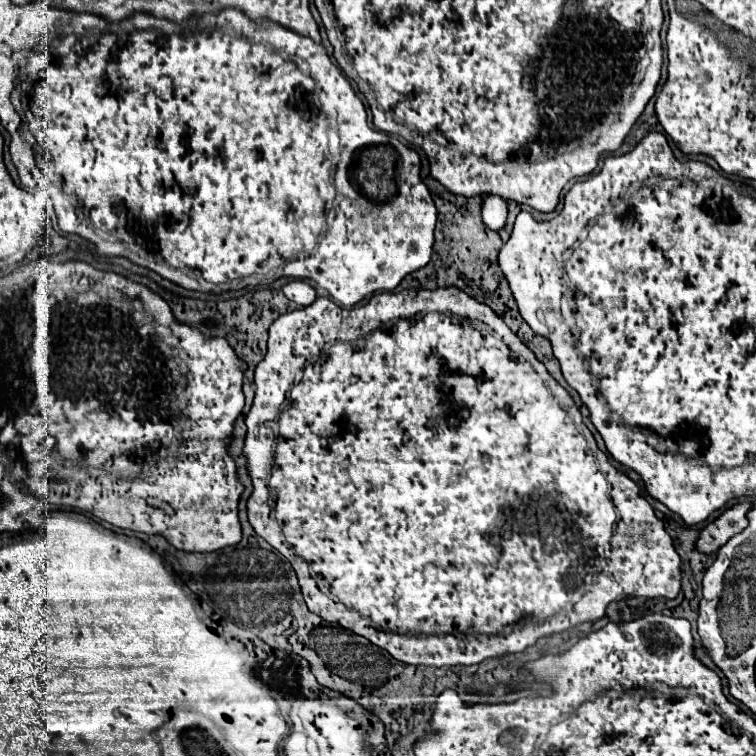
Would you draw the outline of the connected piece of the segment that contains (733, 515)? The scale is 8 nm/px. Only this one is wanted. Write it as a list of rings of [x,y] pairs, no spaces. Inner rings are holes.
[[[749,502],[735,504],[733,508],[725,510],[717,520],[713,520],[711,524],[707,524],[701,530],[699,540],[695,544],[697,552],[701,552],[701,554],[713,554],[713,552],[717,552],[717,548],[721,548],[723,544],[727,544],[729,538],[733,538],[735,534],[739,534],[747,526],[747,510],[749,508],[751,508]]]

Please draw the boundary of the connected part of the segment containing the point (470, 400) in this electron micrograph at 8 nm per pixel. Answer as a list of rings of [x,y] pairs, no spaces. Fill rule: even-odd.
[[[447,286],[447,288],[437,288],[437,290],[419,290],[419,292],[415,292],[415,290],[383,292],[383,294],[375,294],[367,304],[353,306],[353,308],[341,308],[329,298],[317,298],[313,304],[309,304],[301,310],[293,310],[289,314],[279,316],[269,328],[267,354],[255,368],[255,400],[253,400],[253,406],[247,414],[247,418],[245,418],[245,424],[247,424],[247,438],[245,438],[245,448],[243,450],[247,454],[247,464],[249,464],[249,472],[251,472],[251,478],[253,478],[253,494],[247,500],[247,516],[249,516],[249,522],[251,522],[253,530],[291,562],[291,566],[295,568],[295,574],[299,578],[305,604],[313,614],[317,614],[319,618],[323,618],[329,624],[337,624],[345,630],[351,630],[351,632],[367,638],[369,642],[387,650],[395,660],[399,660],[403,664],[435,666],[435,668],[457,666],[457,664],[463,664],[463,666],[481,664],[483,660],[489,660],[489,658],[499,658],[499,656],[505,656],[505,654],[523,652],[525,648],[533,646],[543,636],[551,636],[551,634],[575,628],[575,626],[585,624],[585,622],[593,624],[593,622],[603,618],[605,608],[611,602],[623,600],[627,596],[675,598],[681,590],[681,570],[679,570],[681,558],[673,548],[673,538],[667,534],[663,522],[655,516],[651,504],[643,496],[639,496],[639,486],[635,482],[631,482],[625,474],[617,472],[609,464],[607,454],[597,448],[595,438],[584,424],[580,409],[570,394],[559,386],[559,382],[555,378],[551,378],[551,374],[545,370],[545,366],[511,332],[511,328],[503,322],[503,318],[497,316],[487,304],[475,300],[473,296],[469,296],[467,292],[463,292],[457,286]],[[273,412],[279,412],[279,424],[273,424],[273,420],[277,420],[277,418],[273,418]],[[271,444],[273,444],[273,456],[277,454],[275,460],[273,460],[273,472],[271,472]]]

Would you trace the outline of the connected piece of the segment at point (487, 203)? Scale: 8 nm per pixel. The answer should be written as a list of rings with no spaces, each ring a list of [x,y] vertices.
[[[481,196],[481,218],[483,224],[489,226],[491,230],[501,230],[505,226],[505,218],[507,218],[507,202],[499,196]]]

